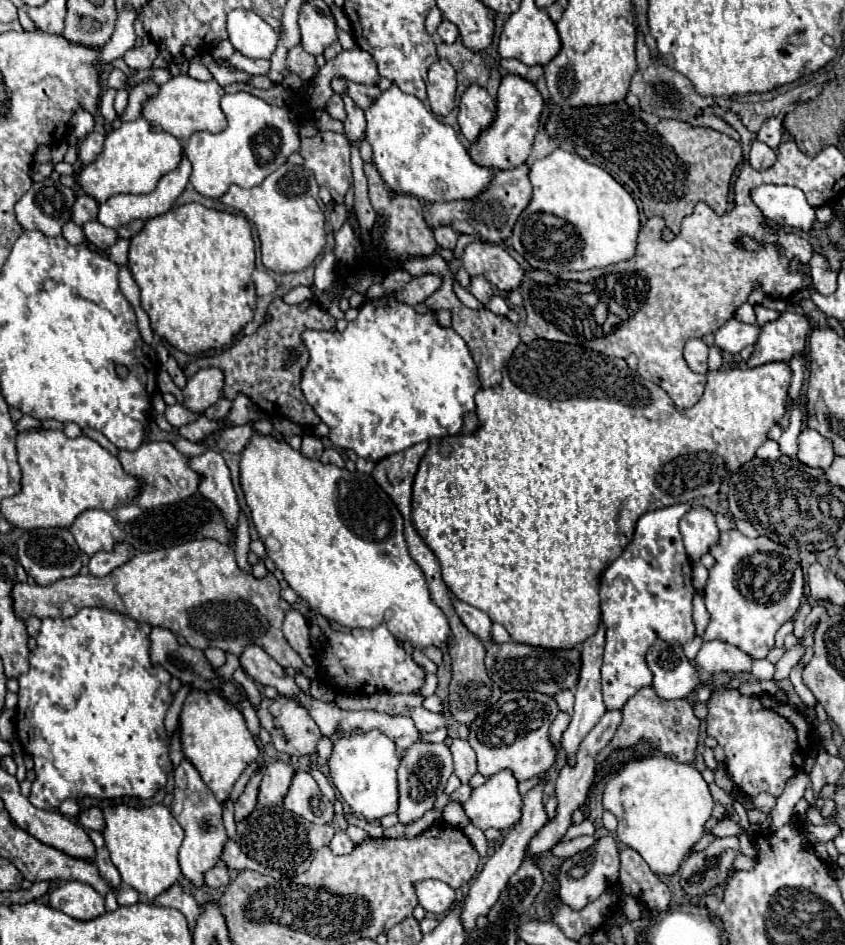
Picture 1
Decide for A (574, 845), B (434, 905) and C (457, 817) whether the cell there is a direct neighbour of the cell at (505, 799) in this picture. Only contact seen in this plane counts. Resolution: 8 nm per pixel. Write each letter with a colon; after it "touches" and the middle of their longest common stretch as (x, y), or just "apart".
A: apart
B: apart
C: touches (466, 813)

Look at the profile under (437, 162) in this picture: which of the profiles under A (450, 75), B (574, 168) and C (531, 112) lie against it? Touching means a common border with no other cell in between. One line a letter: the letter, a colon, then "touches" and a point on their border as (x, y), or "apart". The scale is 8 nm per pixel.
A: touches (431, 110)
B: apart
C: touches (476, 162)

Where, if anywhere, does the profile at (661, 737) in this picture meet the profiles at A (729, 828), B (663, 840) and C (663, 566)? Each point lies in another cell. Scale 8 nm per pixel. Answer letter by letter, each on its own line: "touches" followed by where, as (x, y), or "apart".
A: apart
B: touches (675, 759)
C: touches (634, 694)

